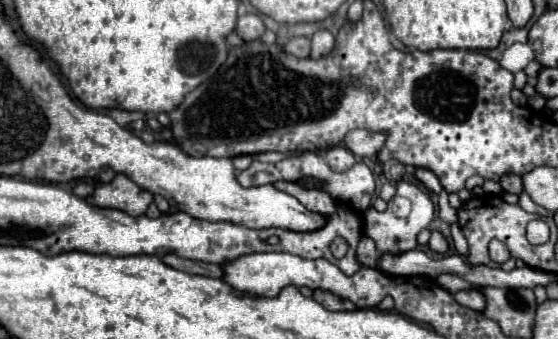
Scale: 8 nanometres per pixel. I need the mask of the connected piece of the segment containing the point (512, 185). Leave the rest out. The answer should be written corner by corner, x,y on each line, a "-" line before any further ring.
504,176
500,180
500,186
502,186
504,192
512,192
512,194
522,194
524,192
522,176

